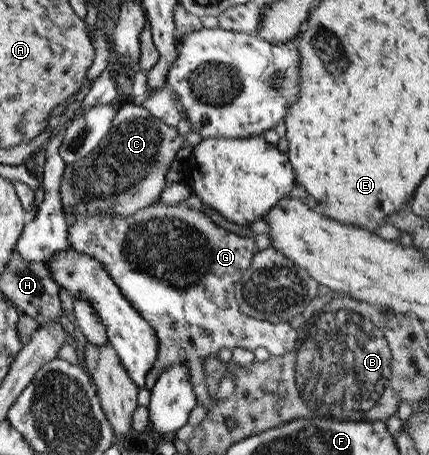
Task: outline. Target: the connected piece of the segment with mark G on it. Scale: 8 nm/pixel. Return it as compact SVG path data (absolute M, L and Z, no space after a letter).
M156 200L126 218L106 216L106 214L92 214L92 216L66 214L64 222L66 222L66 233L68 233L71 248L76 252L87 254L107 267L108 276L122 296L154 329L154 335L158 338L158 354L150 372L144 376L146 377L144 386L148 390L154 384L158 373L164 371L168 365L182 361L188 367L188 377L192 383L196 404L210 408L212 391L206 388L203 359L217 354L220 348L228 348L230 351L233 348L246 348L251 351L264 348L271 356L284 356L286 352L295 350L298 345L298 333L290 327L288 321L272 323L255 320L242 314L238 309L233 296L233 286L248 268L254 253L259 251L253 239L225 231L215 225L202 211L189 208L186 200L174 206L164 206Z

